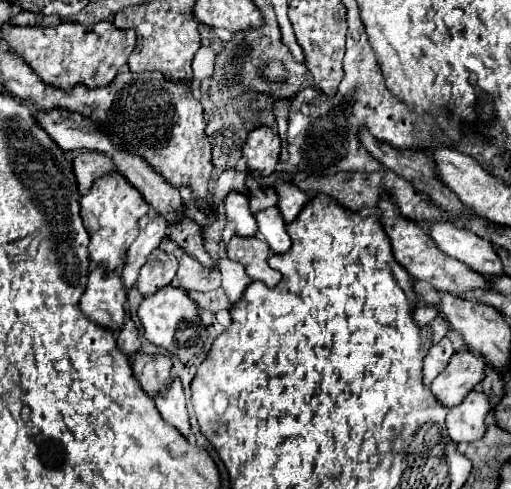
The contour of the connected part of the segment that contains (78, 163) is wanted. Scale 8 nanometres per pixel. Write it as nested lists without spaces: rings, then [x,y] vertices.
[[[80,152],[78,156],[72,158],[72,170],[76,174],[76,184],[78,184],[78,190],[80,194],[84,196],[92,182],[96,178],[100,178],[102,174],[108,174],[108,172],[114,172],[114,164],[112,160],[108,160],[108,156],[104,154],[96,154],[96,152]]]

